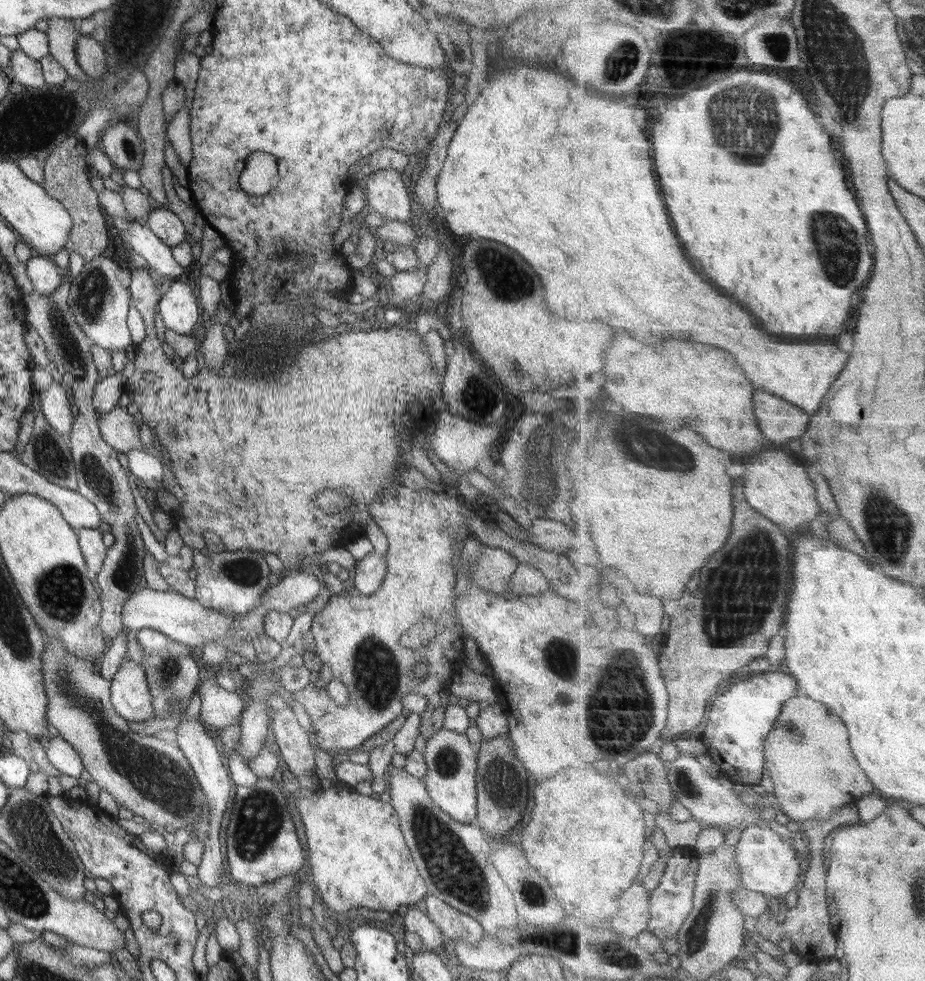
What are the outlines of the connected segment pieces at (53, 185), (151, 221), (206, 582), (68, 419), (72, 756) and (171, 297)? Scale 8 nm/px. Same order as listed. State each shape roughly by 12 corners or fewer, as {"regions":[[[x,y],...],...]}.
{"regions":[[[69,135],[52,148],[42,188],[72,218],[64,250],[89,262],[107,246],[88,149]],[[167,209],[142,223],[168,247],[185,240],[183,224]],[[194,550],[195,600],[245,614],[269,588],[261,554]],[[64,386],[38,393],[40,413],[60,435],[73,422]],[[61,737],[43,744],[47,760],[60,773],[79,779],[80,756]],[[171,280],[158,300],[167,330],[189,335],[201,315],[196,296]]]}

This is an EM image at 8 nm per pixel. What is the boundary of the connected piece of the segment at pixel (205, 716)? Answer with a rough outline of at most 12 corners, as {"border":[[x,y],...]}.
{"border":[[204,669],[195,688],[198,720],[220,730],[239,720],[245,702]]}

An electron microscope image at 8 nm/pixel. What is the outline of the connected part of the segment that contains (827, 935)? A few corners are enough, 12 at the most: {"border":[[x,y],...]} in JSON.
{"border":[[835,824],[801,825],[811,862],[796,906],[769,909],[756,930],[775,944],[788,937],[805,960],[837,954],[827,902],[825,834]]}

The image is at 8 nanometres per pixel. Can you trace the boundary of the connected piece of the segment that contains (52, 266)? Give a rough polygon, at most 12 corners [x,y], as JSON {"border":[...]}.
{"border":[[34,254],[24,264],[32,290],[48,295],[60,285],[59,268]]}

